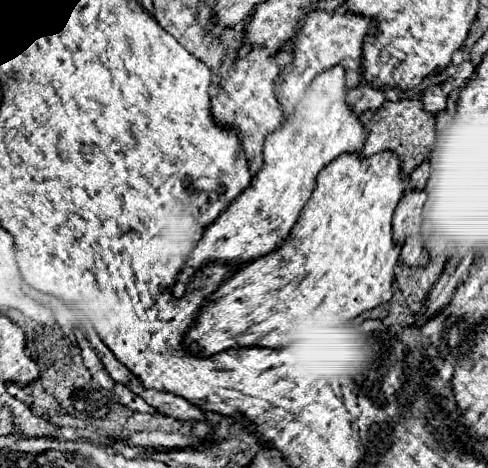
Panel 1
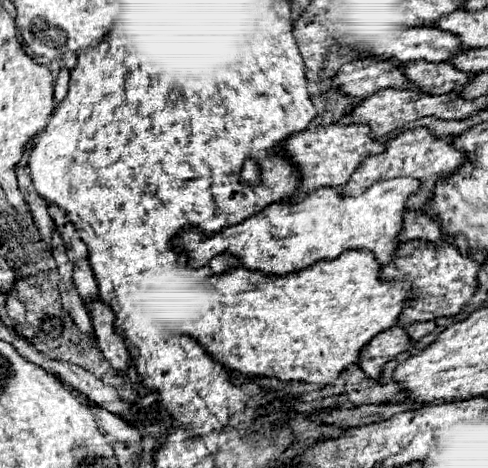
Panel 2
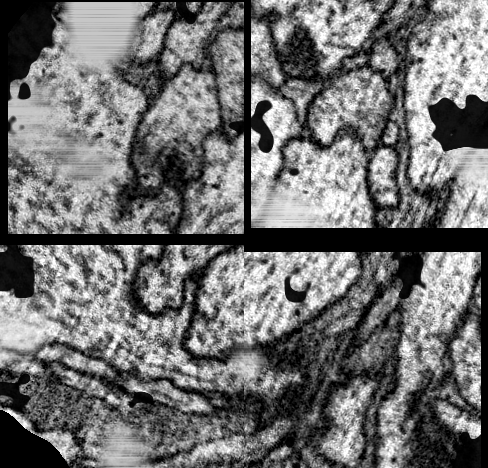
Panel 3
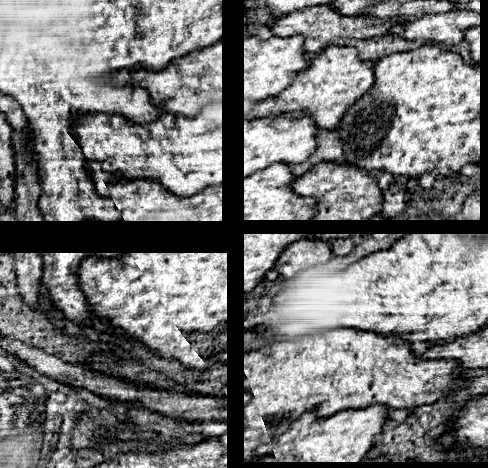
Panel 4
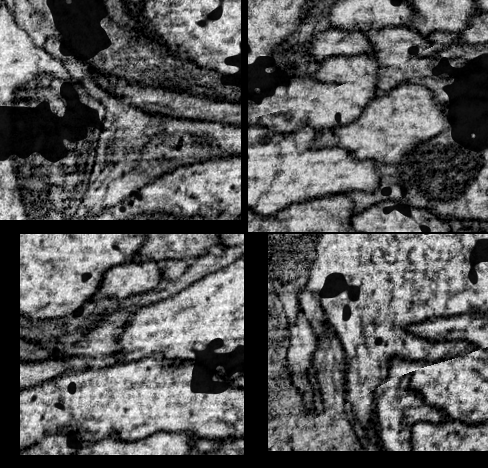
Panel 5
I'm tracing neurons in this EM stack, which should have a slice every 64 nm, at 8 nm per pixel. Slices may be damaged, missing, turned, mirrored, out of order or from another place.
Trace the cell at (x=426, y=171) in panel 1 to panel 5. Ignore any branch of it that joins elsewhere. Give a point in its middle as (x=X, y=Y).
(x=170, y=270)

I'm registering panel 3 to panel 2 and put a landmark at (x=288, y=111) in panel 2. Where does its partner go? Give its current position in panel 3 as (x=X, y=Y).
(x=126, y=101)

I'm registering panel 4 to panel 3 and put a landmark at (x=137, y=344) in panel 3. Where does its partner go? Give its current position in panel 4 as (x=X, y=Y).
(x=63, y=179)

